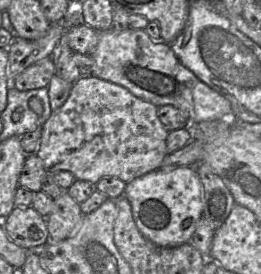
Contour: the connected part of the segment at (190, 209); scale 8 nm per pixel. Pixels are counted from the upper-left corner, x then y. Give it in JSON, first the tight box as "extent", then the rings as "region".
{"extent":[123,166,203,247],"region":[[[191,166],[150,172],[127,183],[123,196],[131,204],[139,231],[161,247],[178,247],[188,243],[203,214],[203,187],[196,168]]]}

